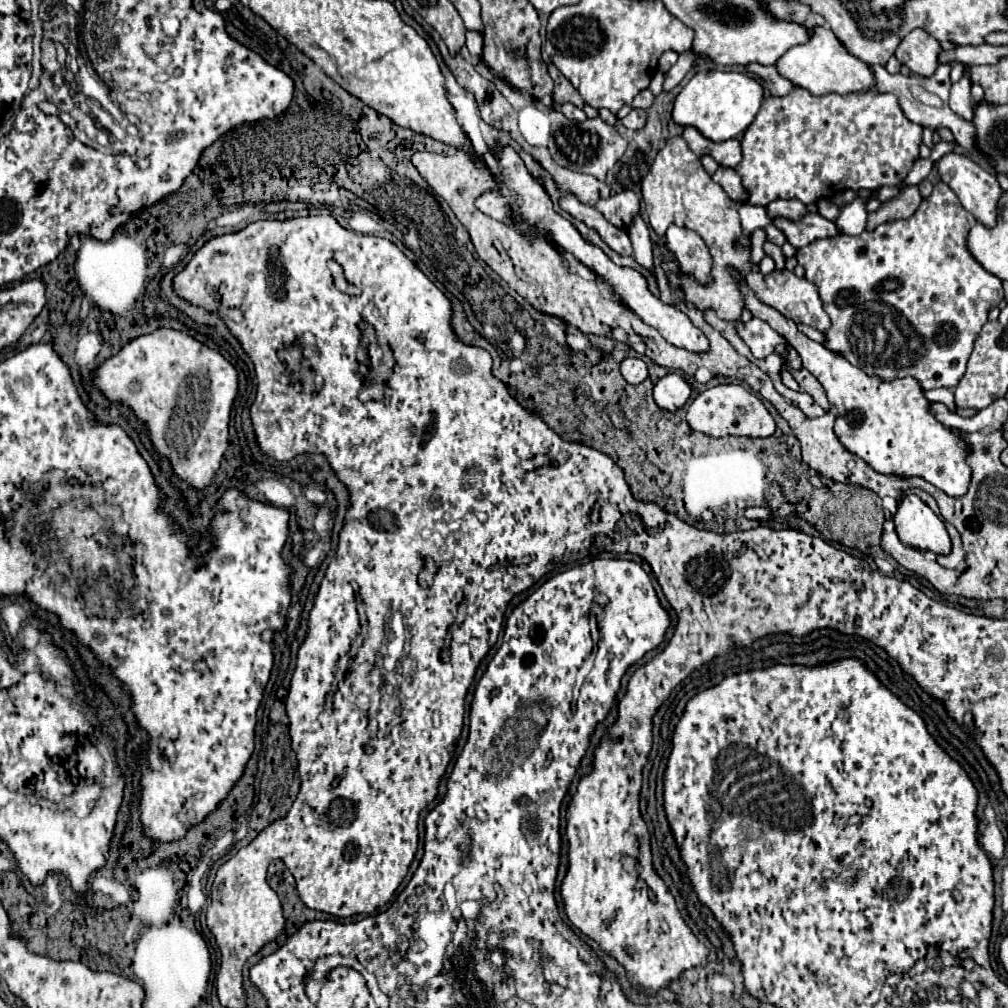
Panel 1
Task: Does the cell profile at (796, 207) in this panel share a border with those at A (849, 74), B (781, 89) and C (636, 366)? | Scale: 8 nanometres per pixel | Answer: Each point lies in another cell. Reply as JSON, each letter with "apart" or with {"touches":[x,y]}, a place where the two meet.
{"A":"apart","B":"apart","C":"apart"}

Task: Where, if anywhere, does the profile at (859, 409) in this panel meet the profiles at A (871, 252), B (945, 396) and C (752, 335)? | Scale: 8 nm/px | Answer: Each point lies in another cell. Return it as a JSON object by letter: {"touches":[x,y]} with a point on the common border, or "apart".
{"A":{"touches":[870,374]},"B":{"touches":[927,397]},"C":{"touches":[772,327]}}

